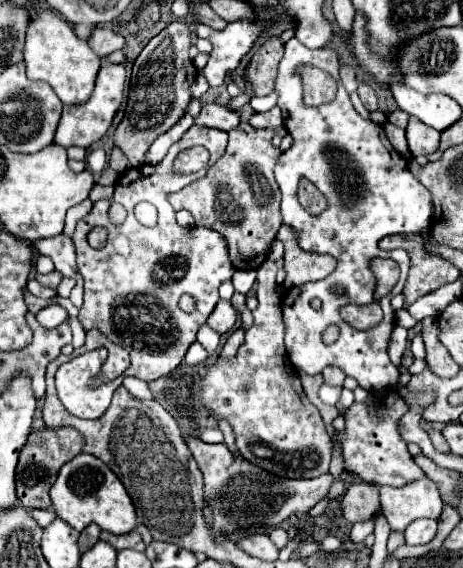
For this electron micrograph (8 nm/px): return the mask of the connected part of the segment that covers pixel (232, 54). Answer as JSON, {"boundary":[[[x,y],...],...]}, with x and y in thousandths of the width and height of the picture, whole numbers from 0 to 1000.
{"boundary":[[[516,33],[516,37],[490,40],[482,55],[464,55],[443,44],[421,48],[425,65],[451,69],[460,79],[451,111],[438,121],[456,153],[477,150],[486,132],[516,118],[521,104],[542,90],[542,83],[564,62],[564,51],[577,44],[581,37],[564,40],[559,33]]]}

